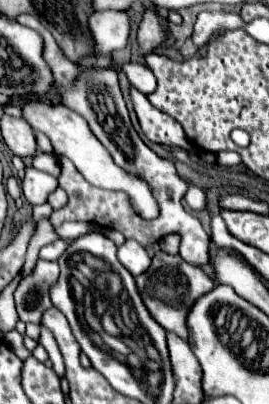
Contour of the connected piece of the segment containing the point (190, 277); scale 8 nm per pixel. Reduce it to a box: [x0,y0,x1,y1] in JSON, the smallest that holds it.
[135,252,215,340]

